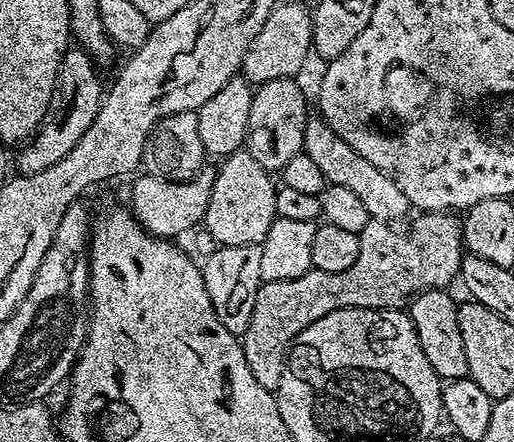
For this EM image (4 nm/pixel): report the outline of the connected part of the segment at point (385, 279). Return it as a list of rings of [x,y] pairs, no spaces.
[[[431,212],[428,216],[419,216],[415,225],[408,232],[394,232],[388,221],[383,218],[368,219],[367,225],[360,228],[358,237],[358,252],[346,268],[335,272],[326,272],[320,268],[311,268],[299,276],[288,280],[269,280],[260,283],[255,297],[251,300],[251,313],[247,316],[247,325],[243,328],[241,336],[241,349],[243,361],[252,375],[263,378],[271,368],[271,359],[275,356],[275,347],[279,344],[279,335],[283,327],[294,318],[298,312],[306,310],[310,304],[323,300],[326,296],[387,296],[392,292],[395,296],[403,296],[406,292],[414,290],[443,290],[459,275],[461,259],[461,224],[458,219],[451,216],[442,216],[439,212]]]

